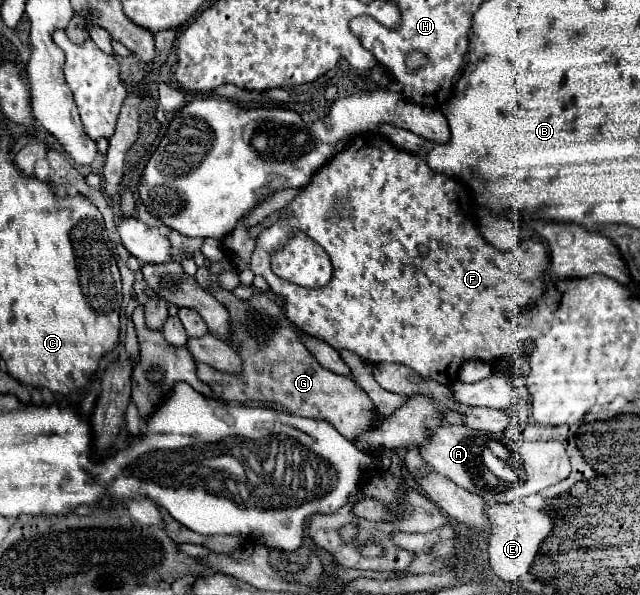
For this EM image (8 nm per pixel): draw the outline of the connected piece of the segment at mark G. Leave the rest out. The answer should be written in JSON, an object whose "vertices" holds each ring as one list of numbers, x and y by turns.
{"vertices":[[199,268,195,280,227,308,231,326,231,336,227,342,243,358,243,368,237,374,225,374,207,364,197,364,197,376,213,390,219,400,227,404,275,402,287,408,291,414,329,420,337,432,351,442,359,440,363,432,373,430,373,418,377,416,377,410,373,410,375,406,367,392,349,376,339,376,315,360,303,342,307,334,285,316,285,308,277,298,255,290,249,300,241,300,225,290,219,284,217,274,211,274,207,268]]}

